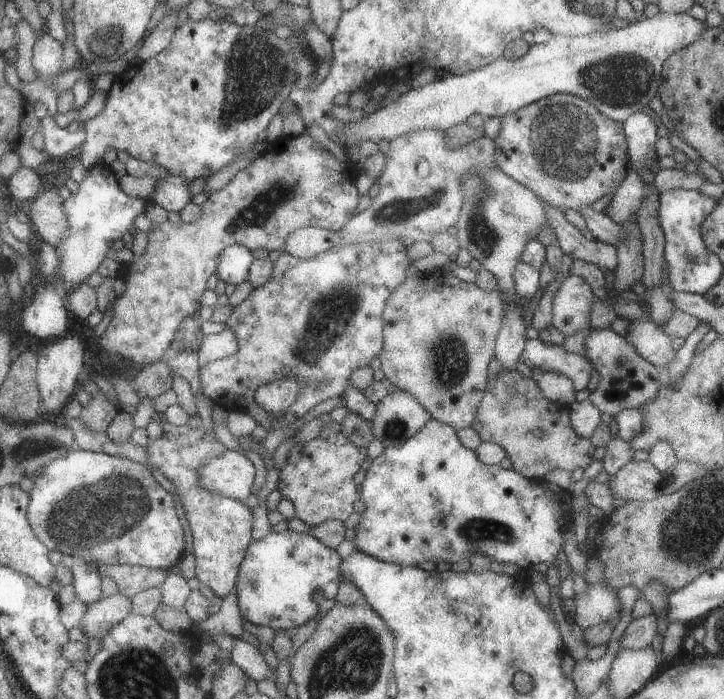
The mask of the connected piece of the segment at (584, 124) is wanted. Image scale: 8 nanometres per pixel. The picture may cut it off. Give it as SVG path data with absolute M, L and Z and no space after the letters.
M554 94L542 98L539 101L532 102L528 106L522 106L522 108L510 112L510 114L504 114L502 116L499 134L494 139L494 160L496 160L497 168L500 168L504 174L507 174L522 186L532 190L539 199L548 202L550 206L555 206L563 211L573 209L574 212L578 213L580 213L580 210L582 210L584 206L590 206L597 200L600 200L600 198L614 193L628 174L628 166L626 164L627 142L624 136L623 123L616 122L616 120L612 120L611 118L606 118L604 114L600 114L600 111L592 103L588 102L588 100L584 100L584 98L572 94Z

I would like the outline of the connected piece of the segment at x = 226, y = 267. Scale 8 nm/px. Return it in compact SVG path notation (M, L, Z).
M233 244L220 252L216 276L218 280L226 284L239 285L248 278L248 268L252 264L254 256L246 246Z

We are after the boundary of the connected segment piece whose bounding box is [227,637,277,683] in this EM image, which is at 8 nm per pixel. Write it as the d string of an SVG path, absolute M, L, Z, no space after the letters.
M236 637L236 642L227 656L236 666L240 666L240 670L244 670L244 674L250 676L251 681L272 680L276 683L274 670L268 666L254 644Z

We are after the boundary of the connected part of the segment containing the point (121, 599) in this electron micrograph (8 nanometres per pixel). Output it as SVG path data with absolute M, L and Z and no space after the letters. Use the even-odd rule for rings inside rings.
M122 593L101 597L87 605L84 617L79 625L86 638L102 639L124 617L130 615L130 599Z

